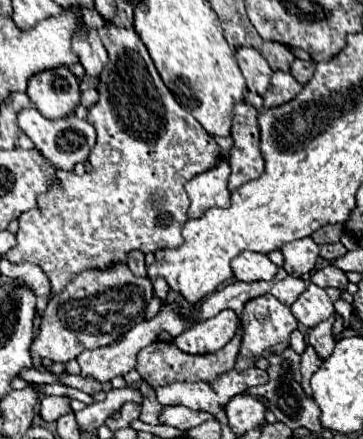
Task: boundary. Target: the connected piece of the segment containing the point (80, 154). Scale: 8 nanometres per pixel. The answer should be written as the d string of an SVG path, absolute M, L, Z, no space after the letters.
M23 109L17 113L19 127L27 133L27 137L35 143L35 147L59 169L71 171L77 163L87 161L91 149L95 147L95 129L77 115L67 115L63 119L47 119L37 109Z

